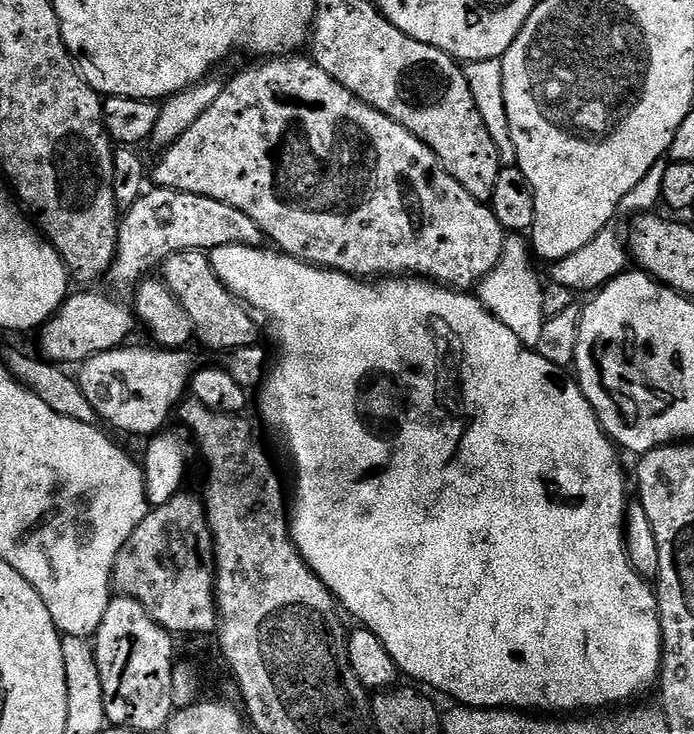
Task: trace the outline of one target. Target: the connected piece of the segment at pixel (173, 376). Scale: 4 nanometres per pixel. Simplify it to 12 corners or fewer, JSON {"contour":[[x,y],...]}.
{"contour":[[125,346],[78,368],[97,417],[151,438],[189,391],[192,350]]}

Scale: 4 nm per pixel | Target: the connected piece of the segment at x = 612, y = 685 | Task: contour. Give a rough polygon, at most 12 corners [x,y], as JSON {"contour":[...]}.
{"contour":[[211,249],[292,540],[460,706],[657,687],[621,453],[476,294]]}

